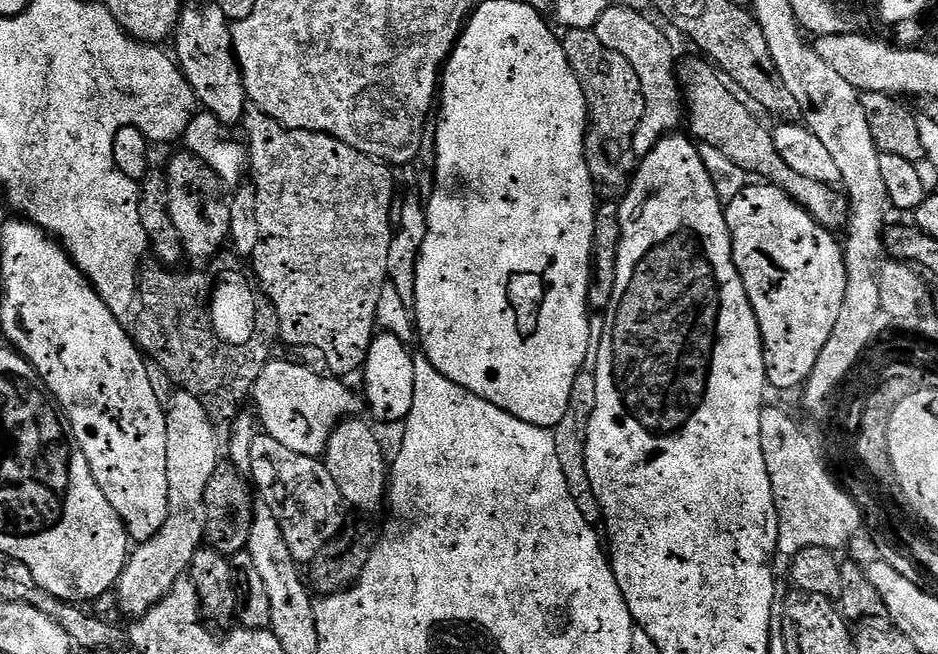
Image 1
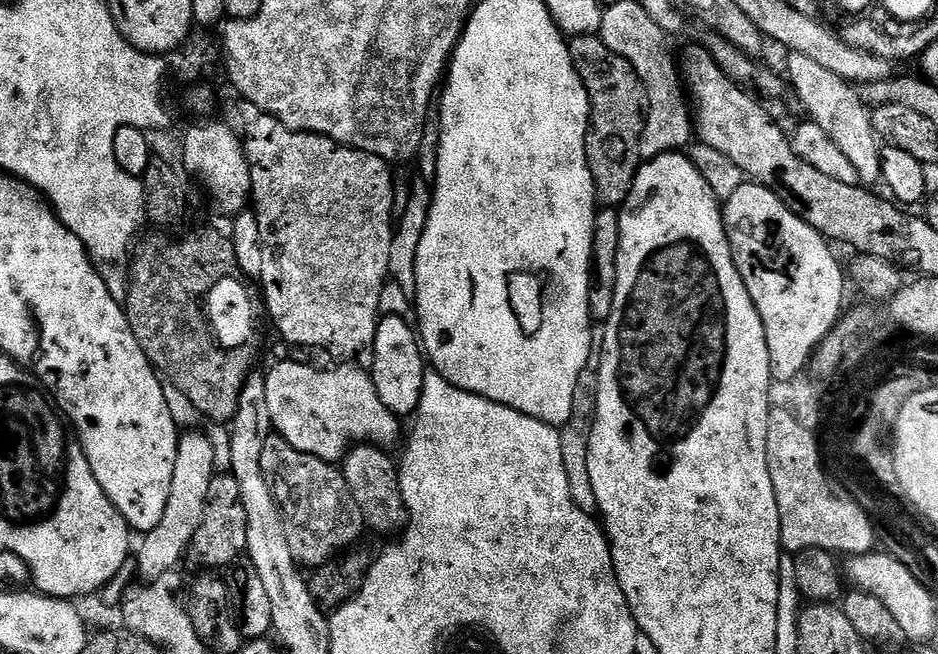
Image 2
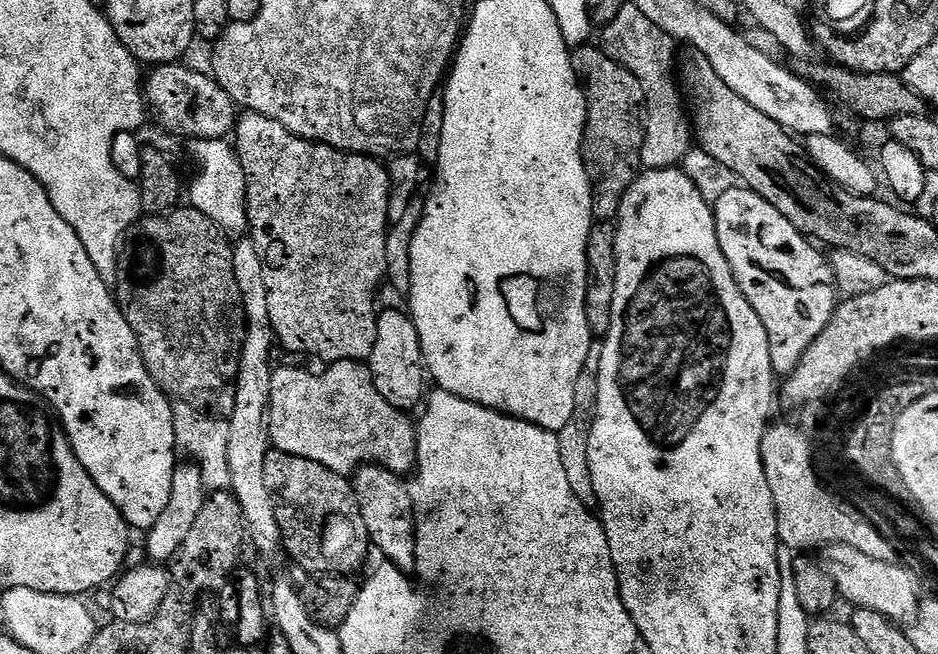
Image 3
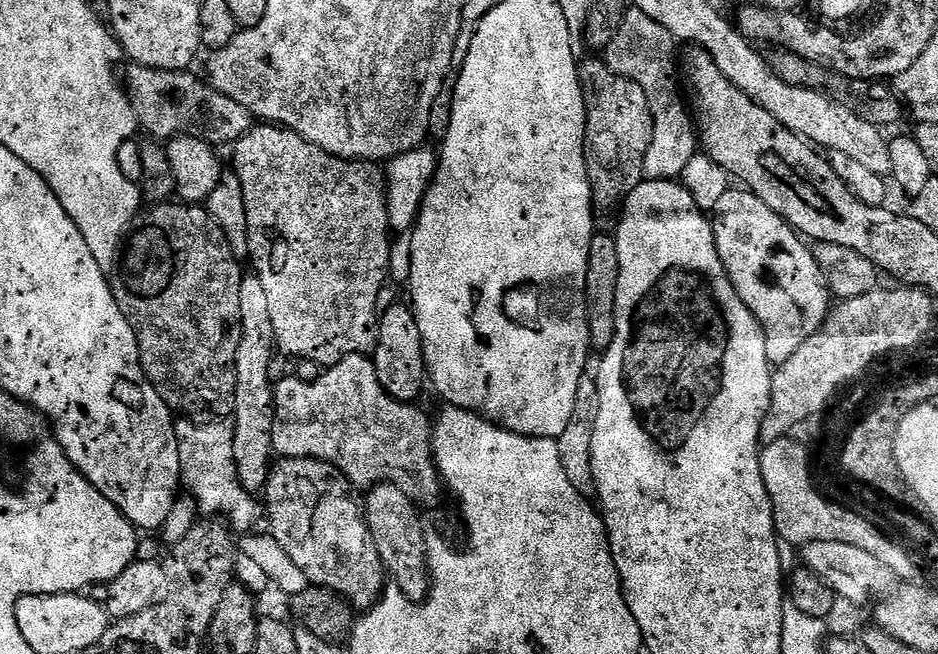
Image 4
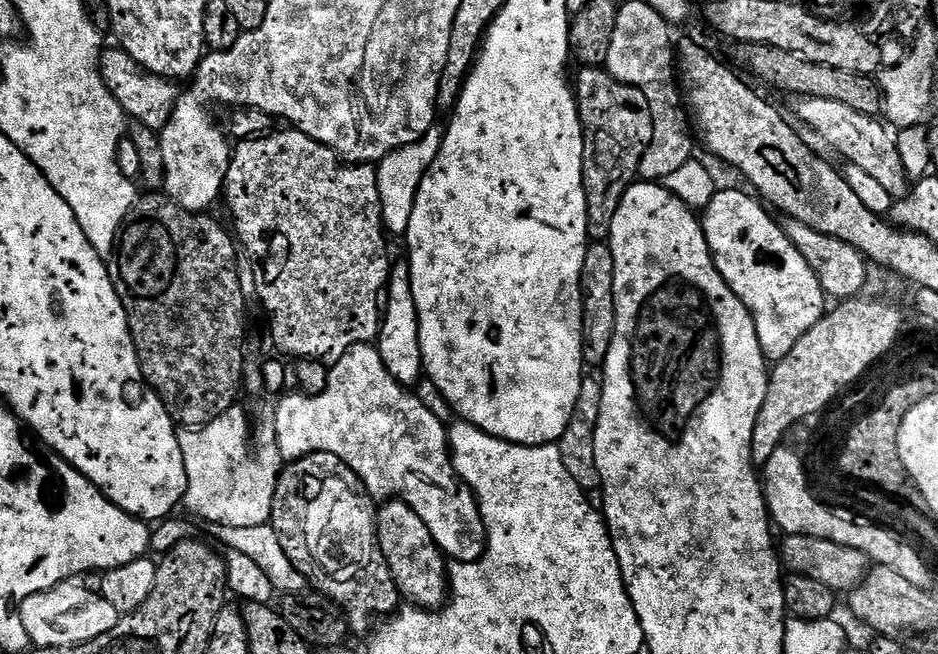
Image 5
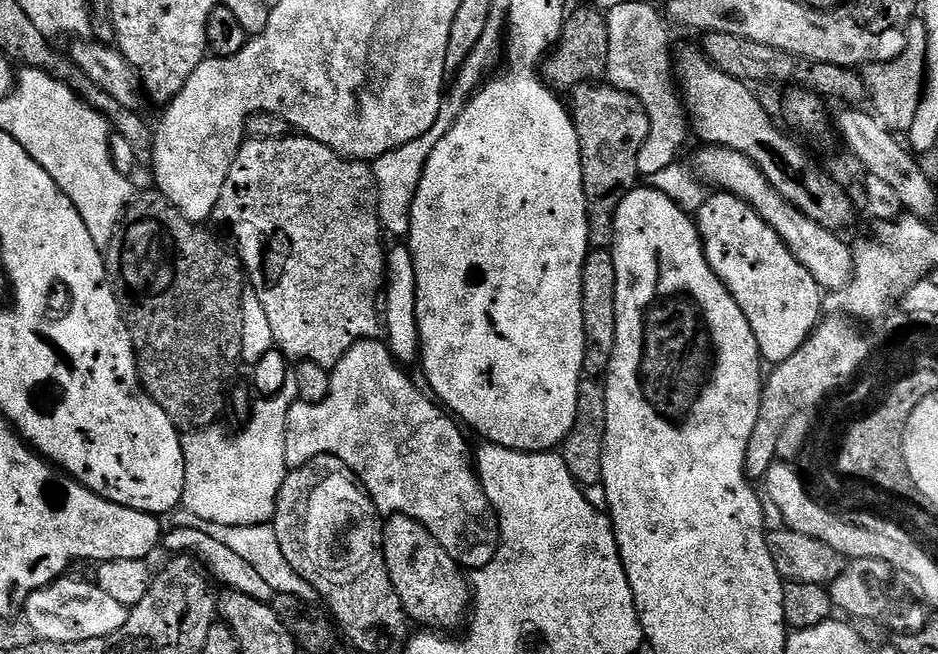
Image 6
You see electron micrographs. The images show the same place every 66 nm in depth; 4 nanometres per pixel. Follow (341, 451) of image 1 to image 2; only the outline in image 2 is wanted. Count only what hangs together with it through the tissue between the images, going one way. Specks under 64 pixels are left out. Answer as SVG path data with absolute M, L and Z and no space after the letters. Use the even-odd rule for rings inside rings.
M369 443L348 449L343 461L342 471L348 487L348 495L356 503L361 521L376 532L399 533L406 524L404 499L400 493L400 474L395 459L387 456L387 451Z

